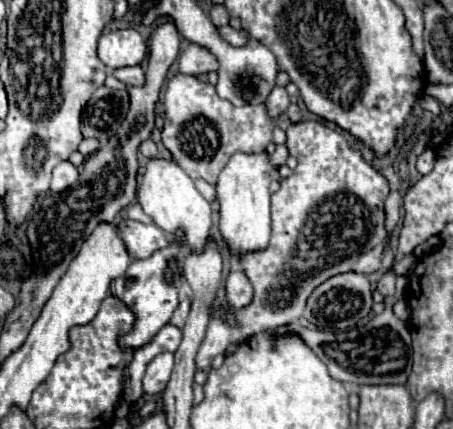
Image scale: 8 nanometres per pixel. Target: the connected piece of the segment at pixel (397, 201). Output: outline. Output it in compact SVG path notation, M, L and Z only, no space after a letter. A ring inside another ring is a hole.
M390 191L386 199L386 229L392 233L400 219L400 205L402 205L402 195L400 191Z

